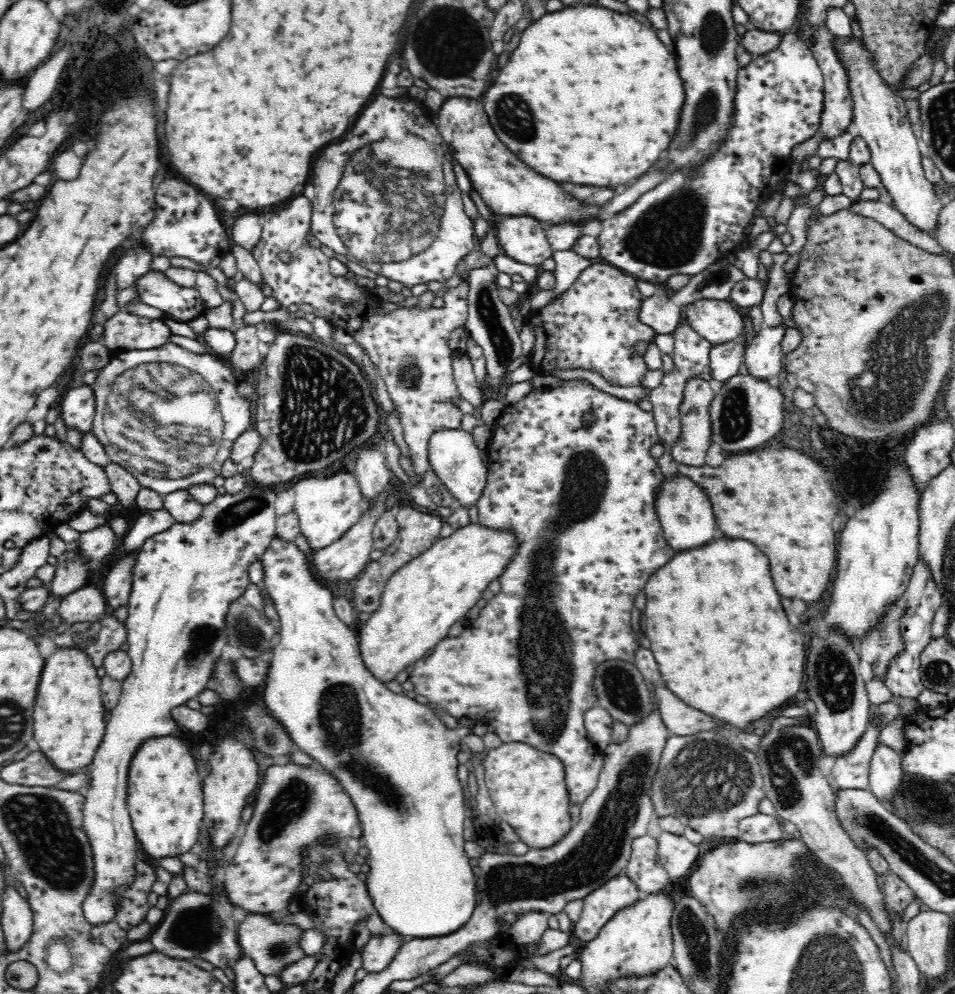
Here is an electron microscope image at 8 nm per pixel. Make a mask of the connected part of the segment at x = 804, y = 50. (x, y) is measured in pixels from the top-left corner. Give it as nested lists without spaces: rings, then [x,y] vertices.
[[[783,34],[780,45],[778,45],[771,53],[753,58],[745,67],[739,67],[737,78],[737,91],[735,94],[735,109],[731,118],[731,127],[727,132],[727,137],[720,143],[719,149],[709,158],[705,160],[703,165],[700,165],[696,172],[676,172],[670,174],[670,178],[666,178],[662,184],[658,184],[654,190],[642,194],[638,198],[636,204],[628,206],[626,212],[618,212],[614,216],[601,221],[602,229],[597,236],[599,250],[599,261],[606,262],[608,265],[617,267],[627,275],[632,275],[636,279],[645,280],[651,283],[670,282],[671,276],[675,274],[690,274],[695,275],[708,268],[714,262],[721,263],[726,261],[726,258],[733,254],[734,250],[746,241],[746,226],[750,224],[752,216],[754,216],[756,205],[763,202],[772,193],[784,189],[788,177],[793,169],[797,166],[790,158],[790,150],[796,144],[803,143],[805,140],[814,136],[819,130],[821,122],[821,114],[824,108],[824,83],[823,72],[819,67],[818,61],[809,49],[808,44],[796,34]]]

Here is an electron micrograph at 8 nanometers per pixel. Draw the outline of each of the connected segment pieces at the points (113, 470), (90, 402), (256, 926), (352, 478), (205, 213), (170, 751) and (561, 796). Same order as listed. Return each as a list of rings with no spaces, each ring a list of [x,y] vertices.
[[[110,462],[103,469],[108,475],[111,484],[111,492],[116,494],[122,506],[130,508],[134,505],[138,491],[143,487],[139,480],[126,468]]]
[[[84,384],[68,390],[62,408],[61,416],[69,428],[79,429],[80,432],[90,432],[96,416],[96,395],[92,386]]]
[[[248,913],[246,918],[238,926],[238,943],[242,954],[254,961],[254,966],[264,976],[277,976],[291,964],[308,956],[301,948],[304,930],[298,925],[286,924],[282,921],[282,915],[276,913],[258,914]]]
[[[354,470],[328,474],[326,478],[306,478],[294,486],[294,512],[300,522],[301,534],[308,539],[311,549],[323,549],[342,538],[363,516],[364,497]]]
[[[163,180],[156,190],[156,212],[143,234],[146,246],[156,256],[184,256],[205,268],[218,268],[222,258],[231,253],[231,238],[220,219],[219,208],[190,184]]]
[[[180,733],[152,736],[131,758],[127,807],[140,848],[152,858],[179,857],[200,839],[203,824],[204,767],[192,754],[190,739]]]
[[[513,742],[502,743],[495,749],[489,749],[483,758],[484,781],[493,805],[502,820],[506,820],[518,835],[519,840],[530,849],[545,849],[559,843],[570,832],[572,816],[570,816],[570,799],[565,781],[566,767],[557,757],[532,745]]]

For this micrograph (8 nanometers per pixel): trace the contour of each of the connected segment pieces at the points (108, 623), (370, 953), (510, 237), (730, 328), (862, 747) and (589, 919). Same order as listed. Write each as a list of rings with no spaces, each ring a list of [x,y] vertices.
[[[115,615],[102,616],[99,623],[101,628],[97,635],[98,640],[85,648],[96,668],[102,667],[104,658],[111,652],[120,650],[120,647],[122,644],[126,644],[128,638],[124,621],[120,621]]]
[[[390,928],[383,934],[372,935],[370,941],[360,951],[364,970],[367,972],[384,970],[404,944],[402,936]]]
[[[526,215],[504,218],[504,222],[498,225],[497,239],[505,258],[528,266],[540,266],[553,254],[542,223]]]
[[[697,300],[685,308],[684,317],[700,337],[713,345],[738,340],[744,334],[744,318],[730,300]]]
[[[869,723],[851,755],[836,758],[832,774],[839,788],[868,790],[869,766],[877,745],[878,732],[878,727]]]
[[[622,874],[612,878],[608,884],[583,899],[580,920],[573,924],[571,933],[586,943],[595,940],[604,924],[608,924],[614,915],[642,899],[642,893],[630,878]]]

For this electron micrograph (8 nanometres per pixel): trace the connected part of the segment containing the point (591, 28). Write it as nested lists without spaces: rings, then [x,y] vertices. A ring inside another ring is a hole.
[[[578,5],[564,7],[562,10],[548,13],[534,20],[520,38],[518,48],[510,54],[508,64],[500,70],[496,82],[490,83],[488,90],[484,92],[481,99],[484,110],[488,115],[490,124],[498,138],[504,143],[520,160],[524,160],[530,168],[544,174],[550,180],[556,182],[574,182],[574,184],[594,184],[594,186],[606,186],[614,188],[618,184],[626,184],[632,178],[638,178],[648,172],[648,168],[660,158],[660,154],[668,148],[670,138],[676,134],[680,110],[684,104],[684,88],[682,80],[678,76],[676,58],[668,52],[668,48],[658,40],[656,32],[634,20],[632,16],[618,14],[618,12],[598,5]]]

